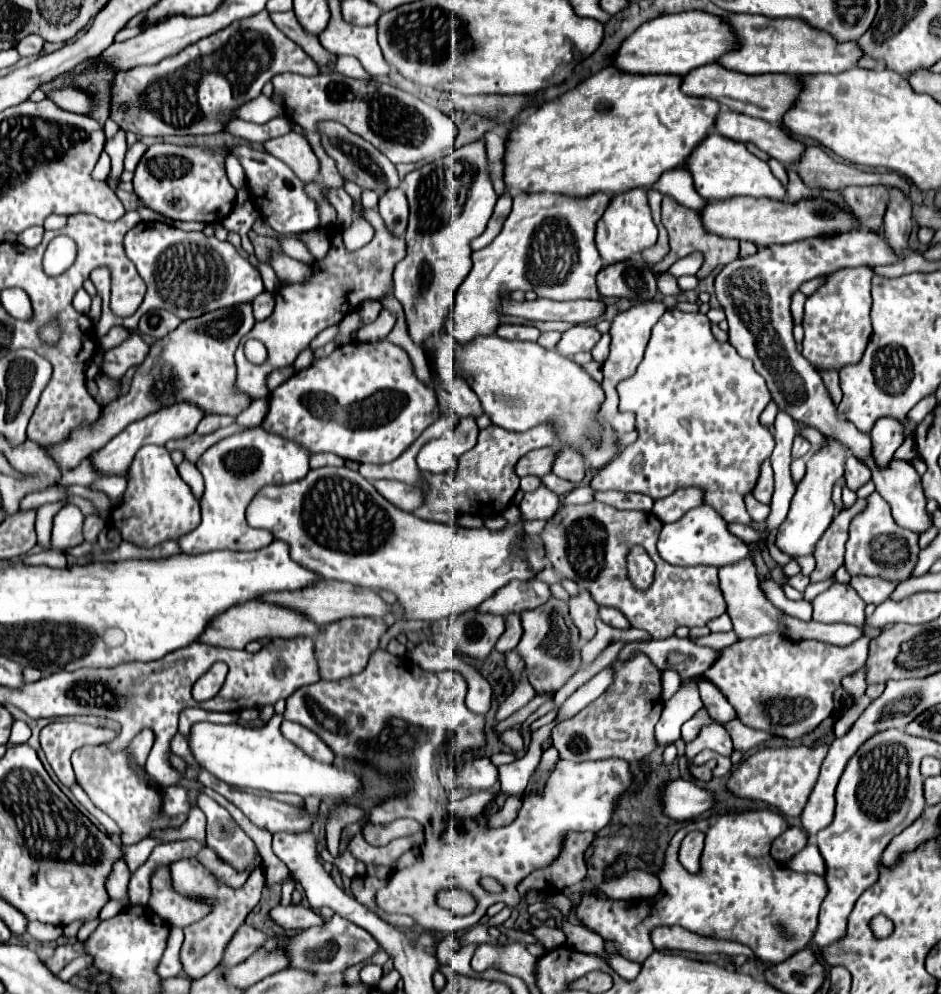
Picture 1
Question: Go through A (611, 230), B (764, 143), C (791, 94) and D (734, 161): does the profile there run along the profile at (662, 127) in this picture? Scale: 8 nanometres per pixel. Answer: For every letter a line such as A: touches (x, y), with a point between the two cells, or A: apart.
A: touches (627, 190)
B: touches (716, 118)
C: touches (699, 96)
D: touches (697, 146)

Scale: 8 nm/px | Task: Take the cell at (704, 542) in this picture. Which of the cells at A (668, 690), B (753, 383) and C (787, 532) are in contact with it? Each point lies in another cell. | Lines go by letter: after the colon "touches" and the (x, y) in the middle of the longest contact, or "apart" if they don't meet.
A: apart
B: touches (717, 512)
C: apart

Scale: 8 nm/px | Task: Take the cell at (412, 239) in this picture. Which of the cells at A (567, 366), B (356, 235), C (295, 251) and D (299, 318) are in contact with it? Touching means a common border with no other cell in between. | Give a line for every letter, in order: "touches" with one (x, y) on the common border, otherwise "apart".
A: touches (433, 337)
B: apart
C: apart
D: touches (397, 263)

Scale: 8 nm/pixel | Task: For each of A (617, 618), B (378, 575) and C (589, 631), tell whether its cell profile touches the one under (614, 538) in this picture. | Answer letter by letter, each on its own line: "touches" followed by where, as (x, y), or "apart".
A: touches (618, 610)
B: touches (545, 550)
C: touches (590, 595)

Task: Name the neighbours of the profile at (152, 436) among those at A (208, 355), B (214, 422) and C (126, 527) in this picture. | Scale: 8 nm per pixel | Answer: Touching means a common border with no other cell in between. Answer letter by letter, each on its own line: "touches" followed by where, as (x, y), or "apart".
A: touches (147, 415)
B: touches (199, 422)
C: touches (137, 451)

